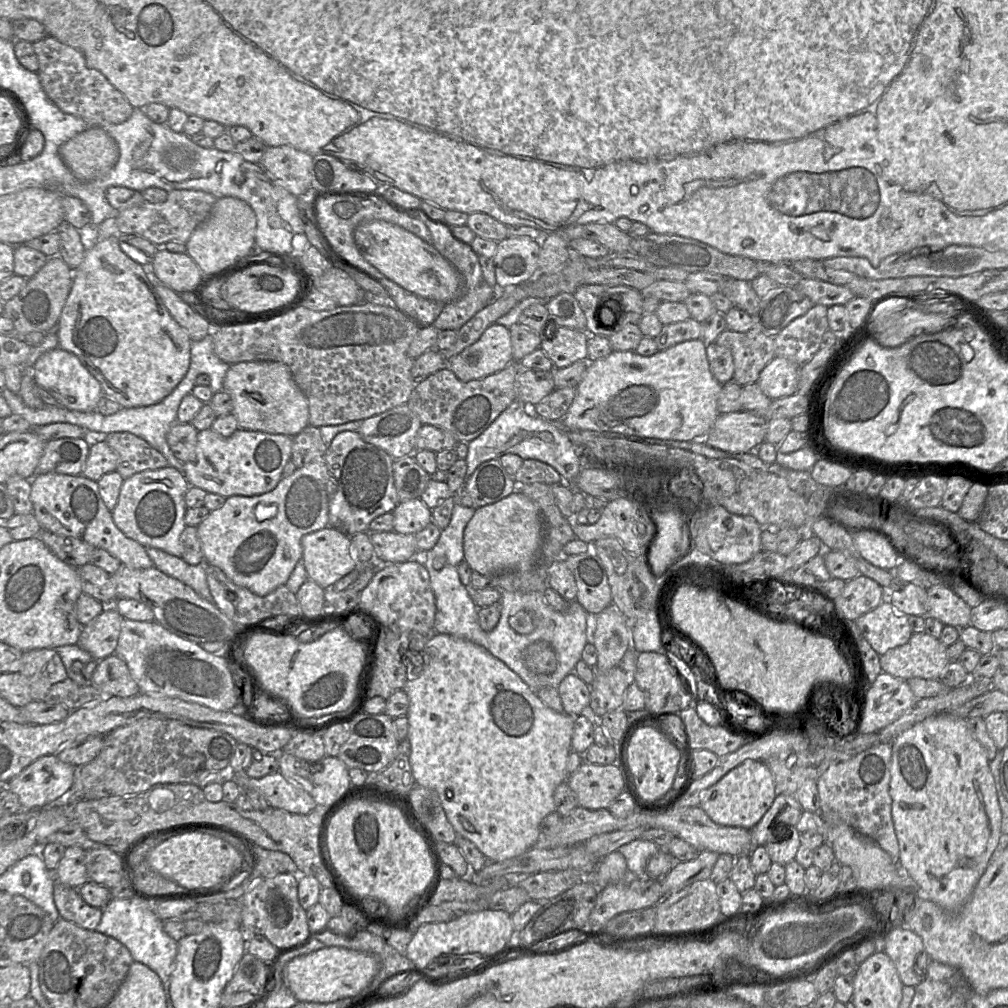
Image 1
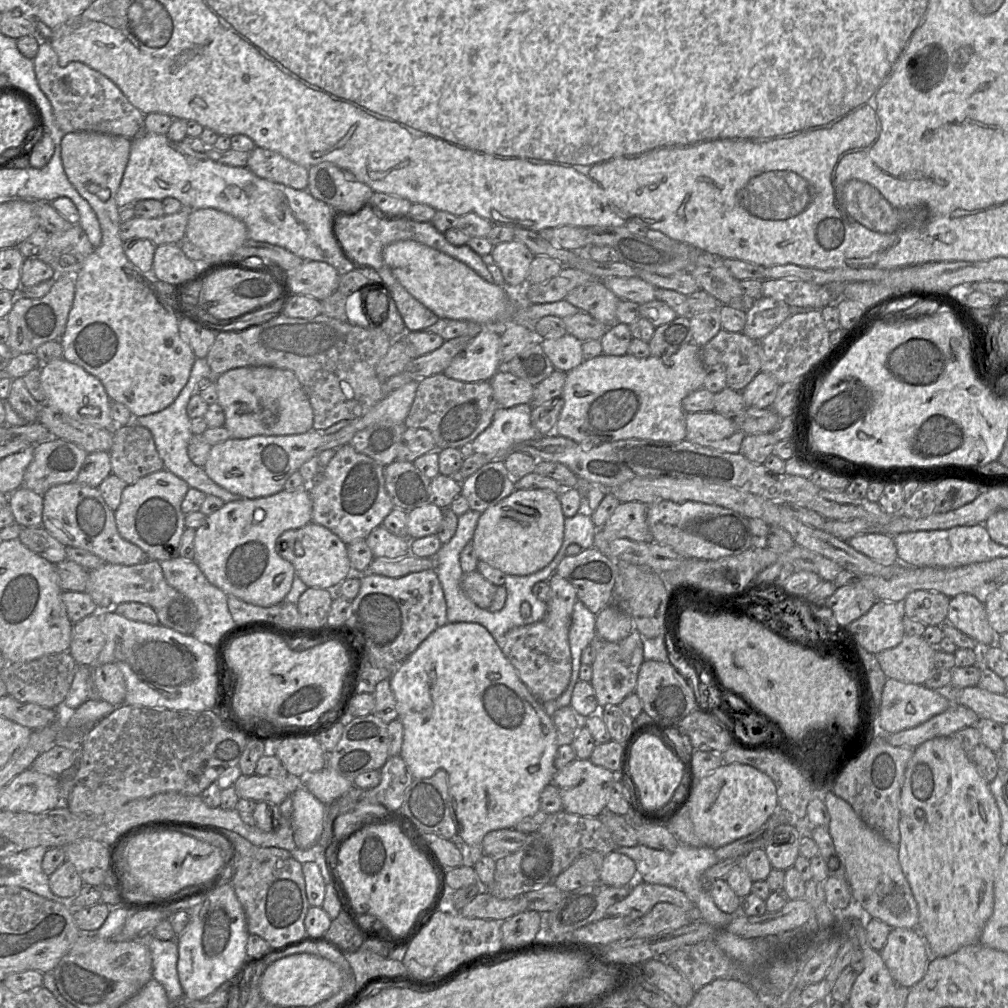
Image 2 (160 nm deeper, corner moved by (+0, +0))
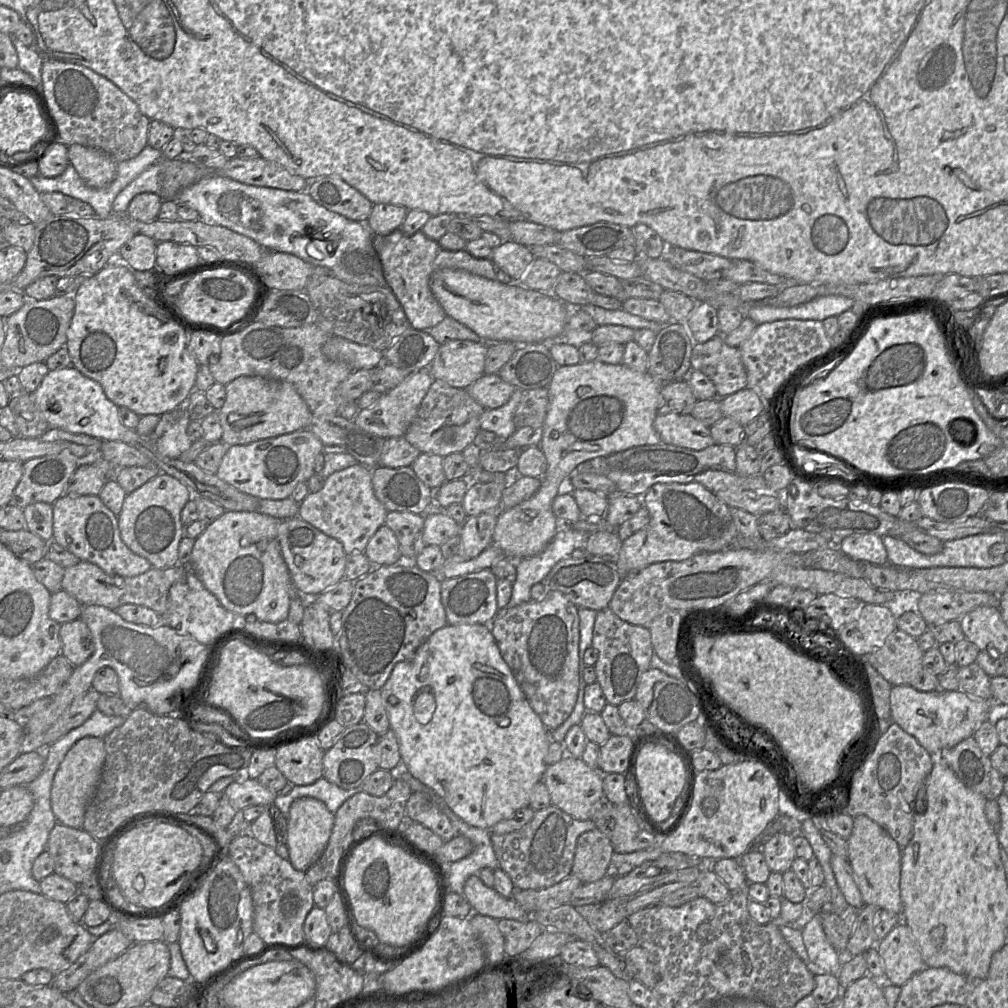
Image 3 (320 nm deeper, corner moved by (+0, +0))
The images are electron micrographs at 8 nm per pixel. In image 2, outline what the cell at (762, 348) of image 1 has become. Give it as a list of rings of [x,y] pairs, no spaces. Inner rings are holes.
[[[721,329],[701,348],[705,366],[723,364],[727,387],[741,392],[761,371],[761,346],[743,333]]]

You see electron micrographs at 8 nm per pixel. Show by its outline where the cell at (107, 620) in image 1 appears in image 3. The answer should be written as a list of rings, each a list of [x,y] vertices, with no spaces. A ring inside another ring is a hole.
[[[80,618],[65,622],[60,627],[61,654],[74,666],[83,664],[94,652],[92,634]]]

